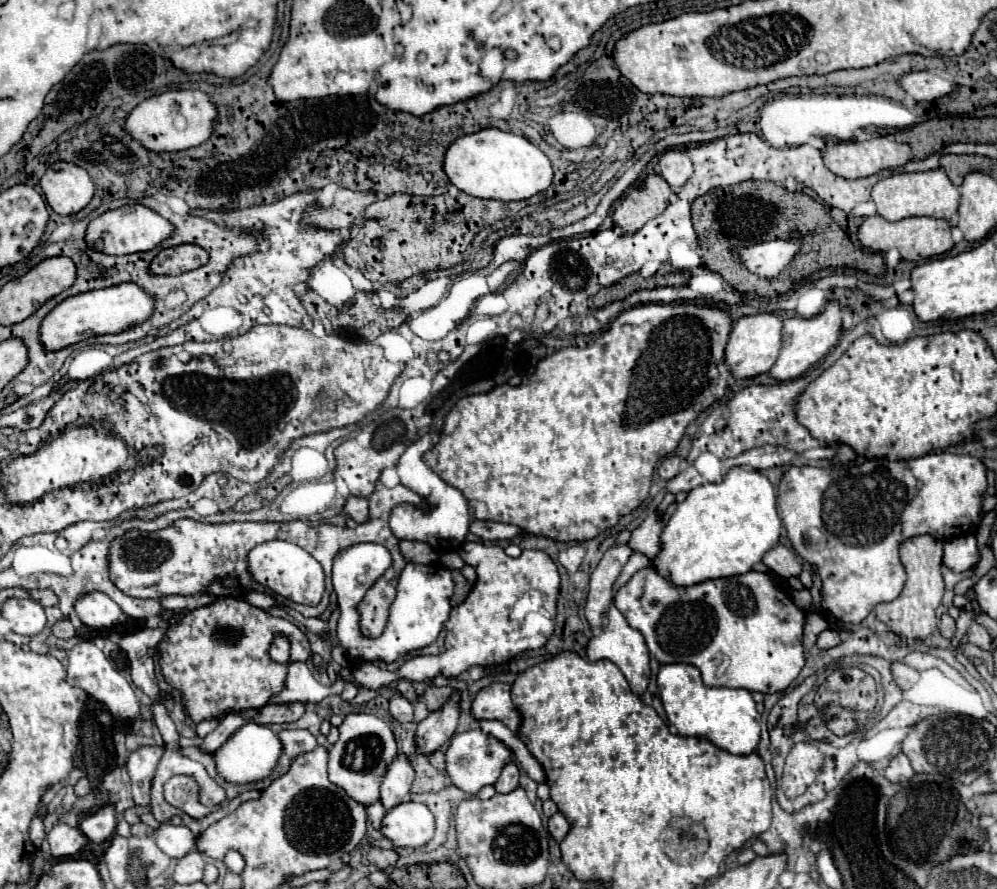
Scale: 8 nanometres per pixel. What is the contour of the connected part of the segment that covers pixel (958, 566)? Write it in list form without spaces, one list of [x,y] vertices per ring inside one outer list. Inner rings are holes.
[[[960,536],[952,538],[944,544],[944,566],[948,566],[952,572],[966,572],[980,560],[976,538]]]

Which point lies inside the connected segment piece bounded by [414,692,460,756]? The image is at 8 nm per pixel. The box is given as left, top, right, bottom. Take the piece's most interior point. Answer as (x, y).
(432, 732)

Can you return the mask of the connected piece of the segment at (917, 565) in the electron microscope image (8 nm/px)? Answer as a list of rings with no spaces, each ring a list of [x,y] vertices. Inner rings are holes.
[[[928,534],[914,536],[902,544],[900,560],[902,560],[902,564],[906,568],[906,576],[908,576],[904,590],[894,602],[878,604],[874,608],[874,612],[876,612],[876,618],[888,626],[890,632],[904,636],[904,638],[926,640],[938,628],[936,608],[944,594],[944,582],[942,582],[942,574],[940,574],[942,542]]]

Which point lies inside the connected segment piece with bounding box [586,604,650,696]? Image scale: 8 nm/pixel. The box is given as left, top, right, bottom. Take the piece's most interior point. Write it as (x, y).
(618, 642)

